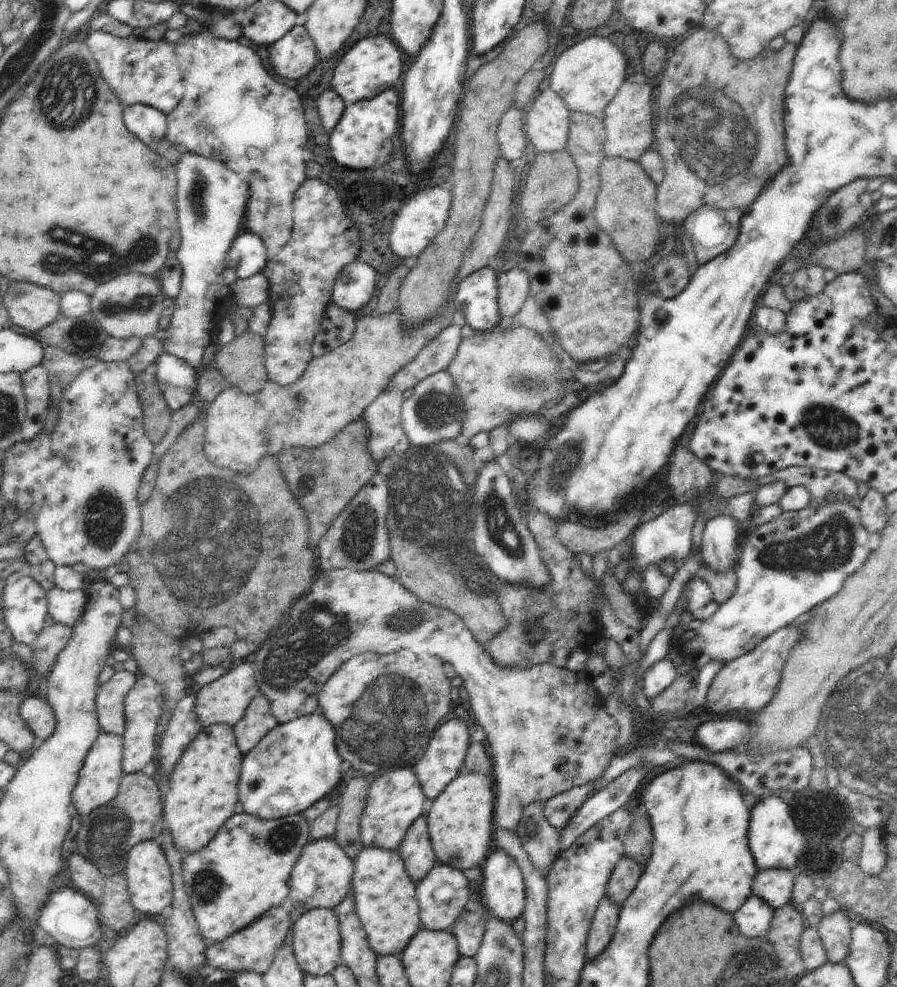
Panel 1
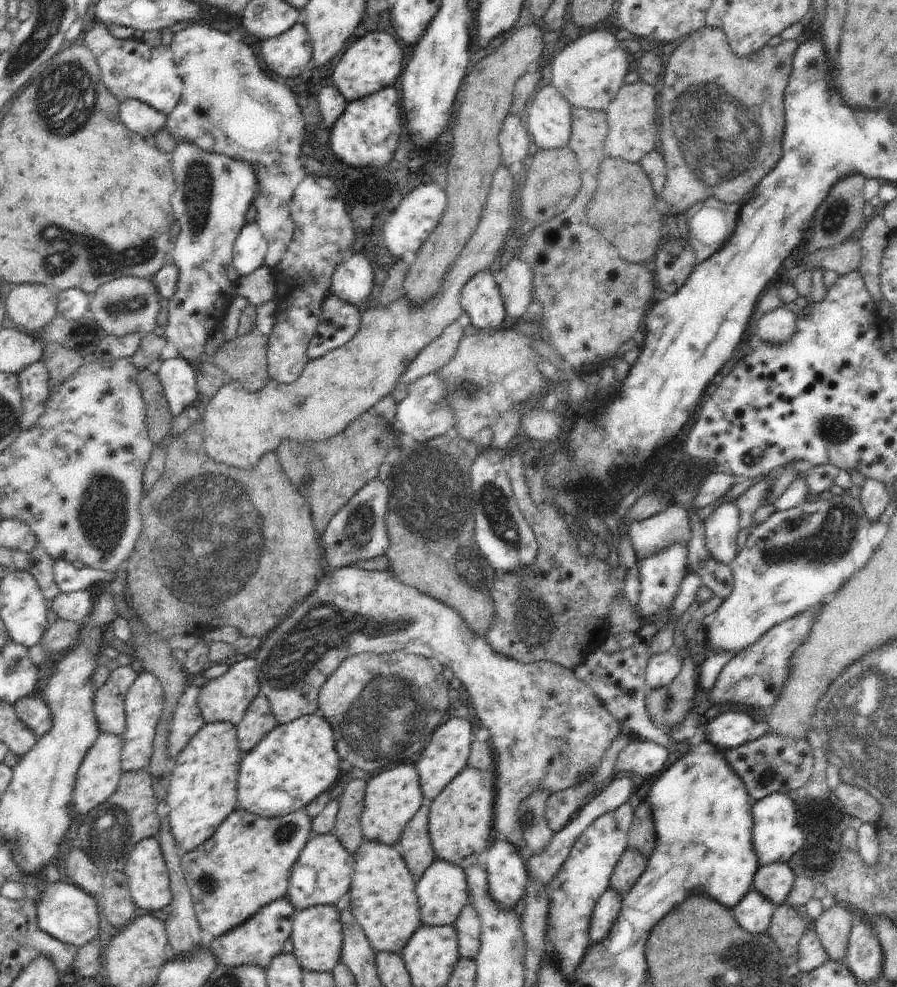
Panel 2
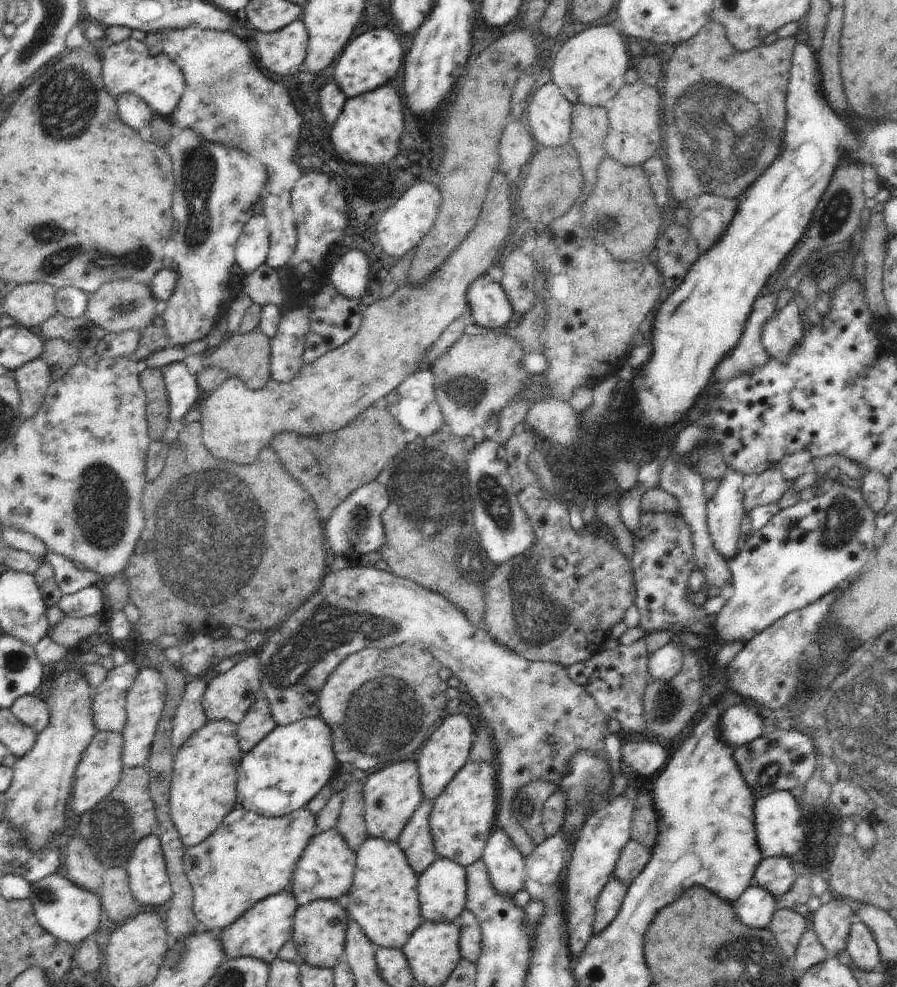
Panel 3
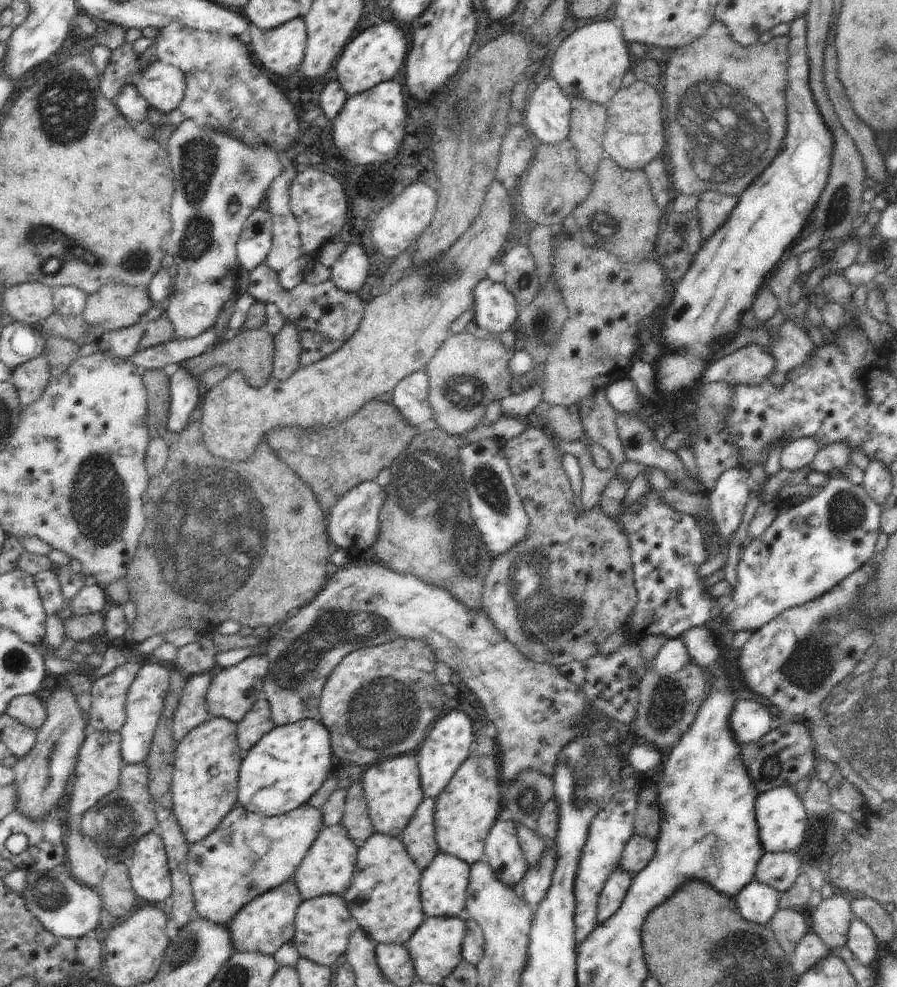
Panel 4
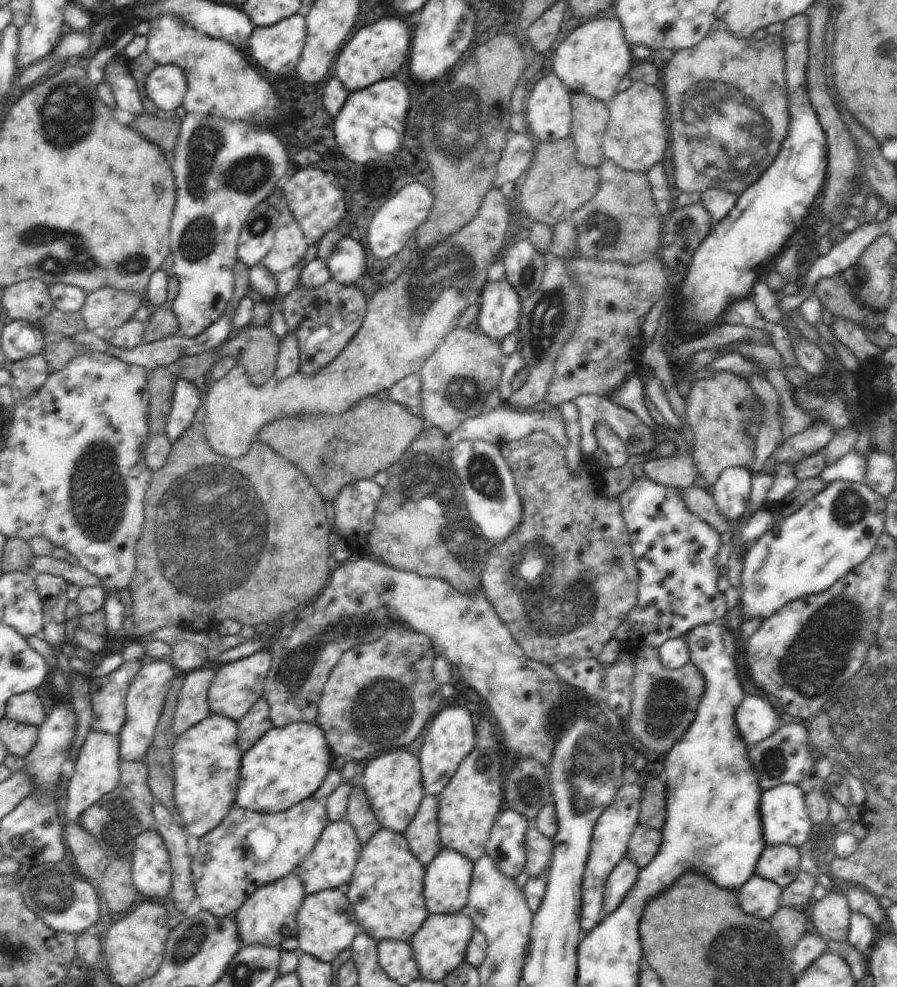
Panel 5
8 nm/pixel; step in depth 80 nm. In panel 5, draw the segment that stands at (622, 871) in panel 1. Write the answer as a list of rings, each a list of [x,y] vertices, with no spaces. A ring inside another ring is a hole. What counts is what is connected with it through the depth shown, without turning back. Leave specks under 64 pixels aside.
[[[638,825],[634,833],[632,833],[626,856],[635,862],[636,866],[644,868],[650,864],[650,861],[658,854],[662,842],[662,831],[652,830]]]

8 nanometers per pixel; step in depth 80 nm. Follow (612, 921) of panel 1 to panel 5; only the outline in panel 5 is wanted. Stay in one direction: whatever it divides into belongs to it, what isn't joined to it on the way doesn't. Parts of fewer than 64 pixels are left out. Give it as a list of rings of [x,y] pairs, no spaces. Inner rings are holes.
[[[626,855],[618,862],[605,882],[601,920],[609,917],[622,904],[624,897],[634,886],[640,871],[641,868],[636,866],[635,862]]]

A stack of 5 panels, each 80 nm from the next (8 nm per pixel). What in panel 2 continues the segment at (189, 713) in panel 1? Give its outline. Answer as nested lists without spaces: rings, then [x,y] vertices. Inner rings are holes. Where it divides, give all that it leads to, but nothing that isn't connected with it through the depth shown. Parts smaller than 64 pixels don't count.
[[[188,684],[176,705],[167,738],[167,753],[171,763],[184,750],[194,734],[206,724],[198,706],[200,691],[200,687]]]

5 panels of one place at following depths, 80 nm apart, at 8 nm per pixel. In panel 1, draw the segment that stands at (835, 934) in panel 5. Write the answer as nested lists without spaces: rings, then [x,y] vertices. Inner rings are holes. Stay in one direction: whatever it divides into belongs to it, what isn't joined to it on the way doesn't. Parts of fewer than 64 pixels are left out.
[[[838,909],[831,916],[824,917],[816,927],[827,954],[827,962],[844,962],[851,943],[850,921],[844,911]]]

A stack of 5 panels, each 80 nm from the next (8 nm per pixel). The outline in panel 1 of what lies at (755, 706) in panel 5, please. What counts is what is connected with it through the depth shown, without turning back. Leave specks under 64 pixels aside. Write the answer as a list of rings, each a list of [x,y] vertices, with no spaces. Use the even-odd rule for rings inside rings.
[[[724,718],[702,723],[694,733],[699,747],[713,753],[730,751],[748,734],[750,724],[741,719]]]

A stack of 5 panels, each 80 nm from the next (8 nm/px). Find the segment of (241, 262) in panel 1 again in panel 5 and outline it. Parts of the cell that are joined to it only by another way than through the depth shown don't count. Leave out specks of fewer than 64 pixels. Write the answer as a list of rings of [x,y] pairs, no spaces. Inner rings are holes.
[[[271,199],[258,204],[246,217],[237,242],[237,252],[239,260],[248,268],[256,266],[272,250],[279,214]]]

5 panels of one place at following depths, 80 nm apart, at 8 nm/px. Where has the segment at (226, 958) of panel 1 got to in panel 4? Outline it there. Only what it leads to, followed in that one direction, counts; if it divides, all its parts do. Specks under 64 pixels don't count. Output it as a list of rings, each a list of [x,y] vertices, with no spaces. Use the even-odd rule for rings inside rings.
[[[293,879],[249,902],[228,924],[233,952],[258,951],[266,956],[274,956],[284,944],[293,940],[295,916],[300,903],[299,890]]]

